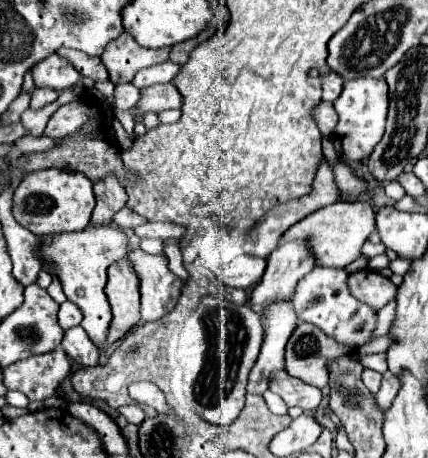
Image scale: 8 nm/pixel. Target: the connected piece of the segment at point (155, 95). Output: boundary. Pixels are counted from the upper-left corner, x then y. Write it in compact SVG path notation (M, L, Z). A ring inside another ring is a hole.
M172 83L166 85L152 85L148 89L142 89L140 99L136 103L136 117L144 119L146 113L160 113L164 109L180 109L182 99L178 89Z

